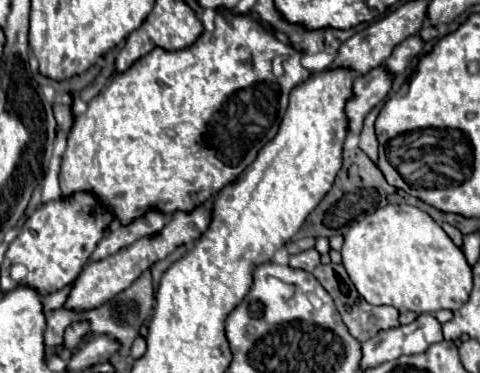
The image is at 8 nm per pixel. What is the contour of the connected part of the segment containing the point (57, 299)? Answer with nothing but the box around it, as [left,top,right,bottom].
[43,286,71,314]

